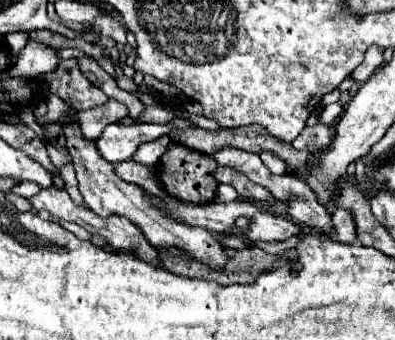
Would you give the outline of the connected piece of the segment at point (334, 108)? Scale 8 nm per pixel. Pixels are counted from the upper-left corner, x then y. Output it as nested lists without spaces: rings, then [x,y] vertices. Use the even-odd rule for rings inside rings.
[[[340,101],[330,103],[330,105],[324,107],[324,111],[322,111],[322,115],[320,115],[320,121],[324,121],[326,125],[334,125],[336,119],[342,115],[342,111],[344,111],[344,107],[342,107]]]

